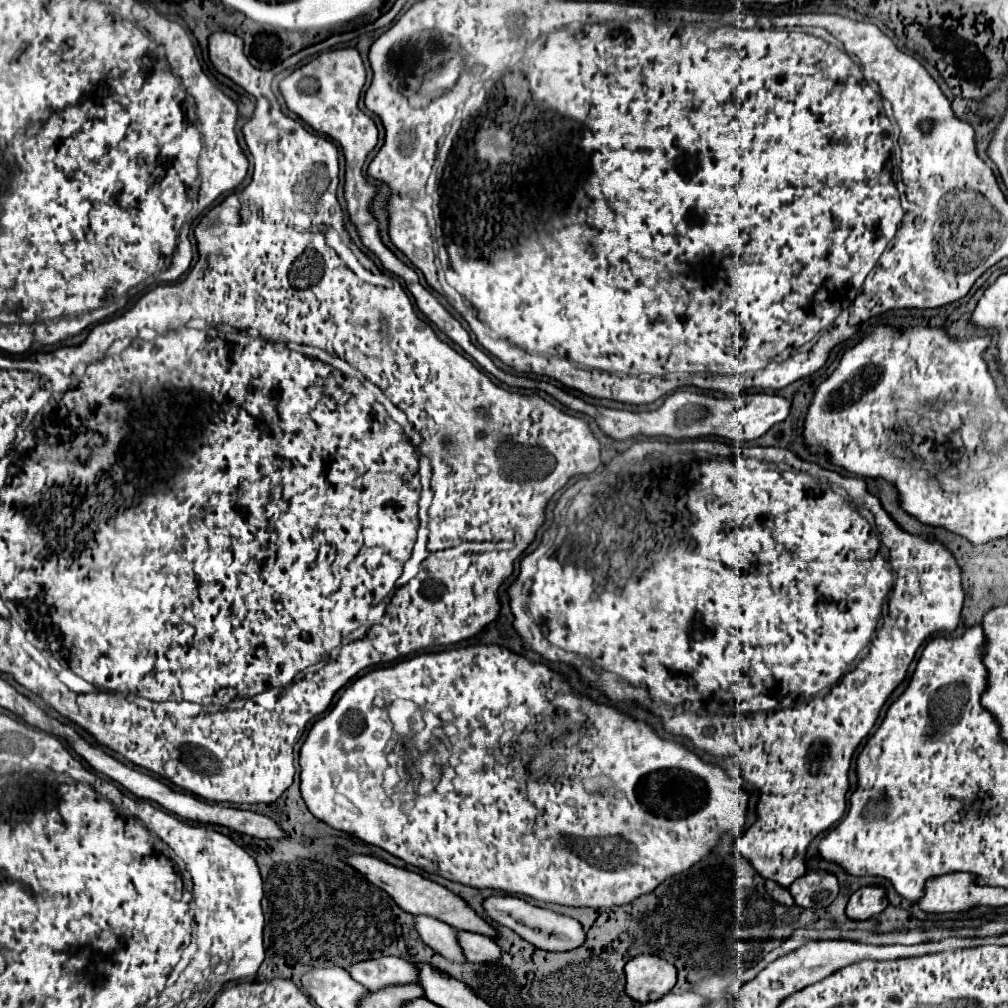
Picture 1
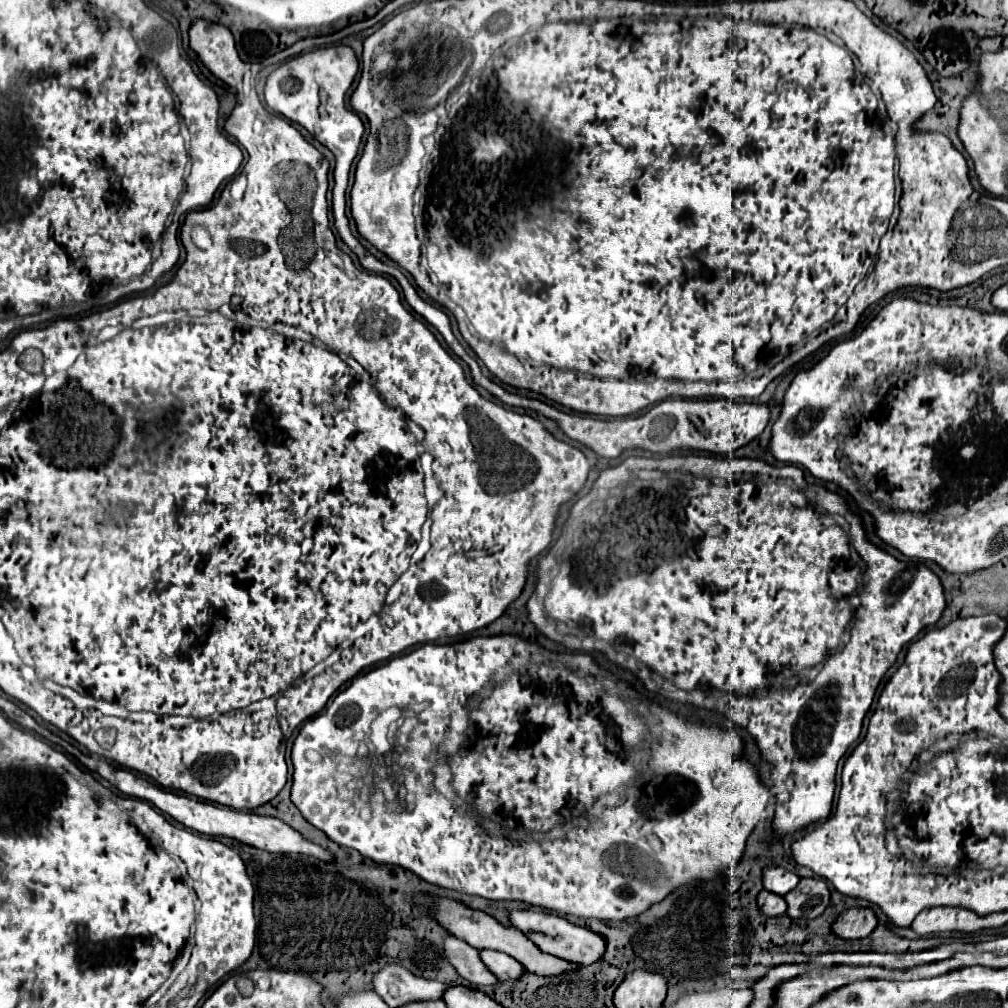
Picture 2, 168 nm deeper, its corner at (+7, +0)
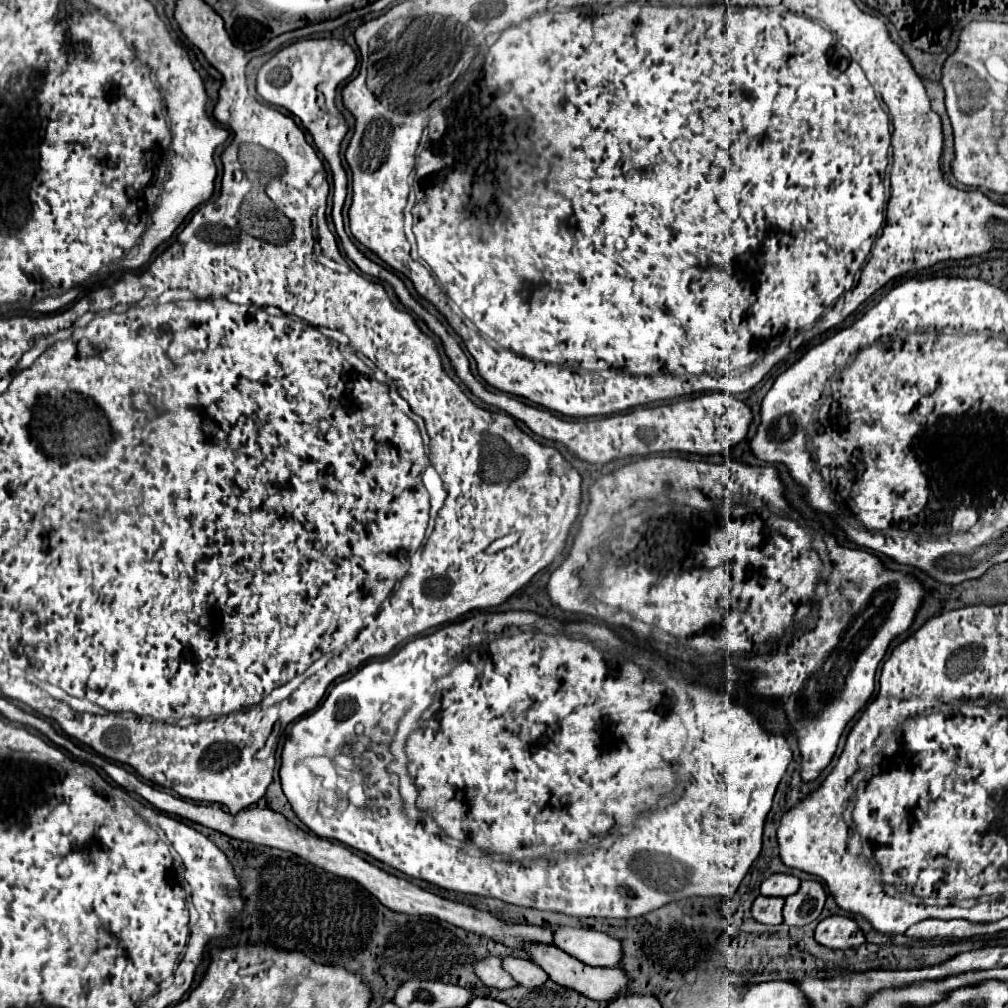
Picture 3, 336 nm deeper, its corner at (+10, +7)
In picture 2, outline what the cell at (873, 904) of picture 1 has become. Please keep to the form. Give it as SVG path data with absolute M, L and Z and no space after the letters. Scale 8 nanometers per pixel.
M849 908L841 912L833 924L833 932L845 940L865 938L877 926L877 916L871 908Z

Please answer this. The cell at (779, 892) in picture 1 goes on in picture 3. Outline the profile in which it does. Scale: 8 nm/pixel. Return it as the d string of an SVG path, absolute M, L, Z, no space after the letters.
M756 897L752 905L752 917L764 925L780 925L782 923L782 905L784 899L776 897Z

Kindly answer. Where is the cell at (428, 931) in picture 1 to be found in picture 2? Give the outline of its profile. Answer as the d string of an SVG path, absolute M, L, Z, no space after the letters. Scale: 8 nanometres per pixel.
M445 936L443 938L443 950L445 950L445 958L449 960L449 964L471 984L495 984L497 978L489 972L489 968L485 968L485 964L481 964L479 958L479 950L465 944L463 940L455 938L455 936Z

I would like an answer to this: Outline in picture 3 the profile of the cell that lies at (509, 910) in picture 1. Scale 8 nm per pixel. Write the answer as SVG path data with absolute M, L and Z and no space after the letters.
M552 927L554 943L568 955L590 967L618 967L622 961L622 945L618 939L600 931Z

